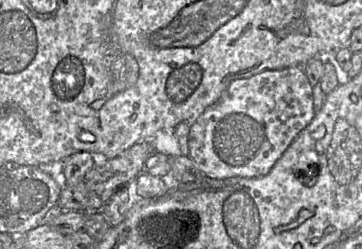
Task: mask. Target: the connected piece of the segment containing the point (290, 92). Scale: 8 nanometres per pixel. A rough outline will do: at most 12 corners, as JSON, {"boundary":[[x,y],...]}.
{"boundary":[[302,66],[232,81],[191,122],[211,179],[263,177],[314,116]]}

